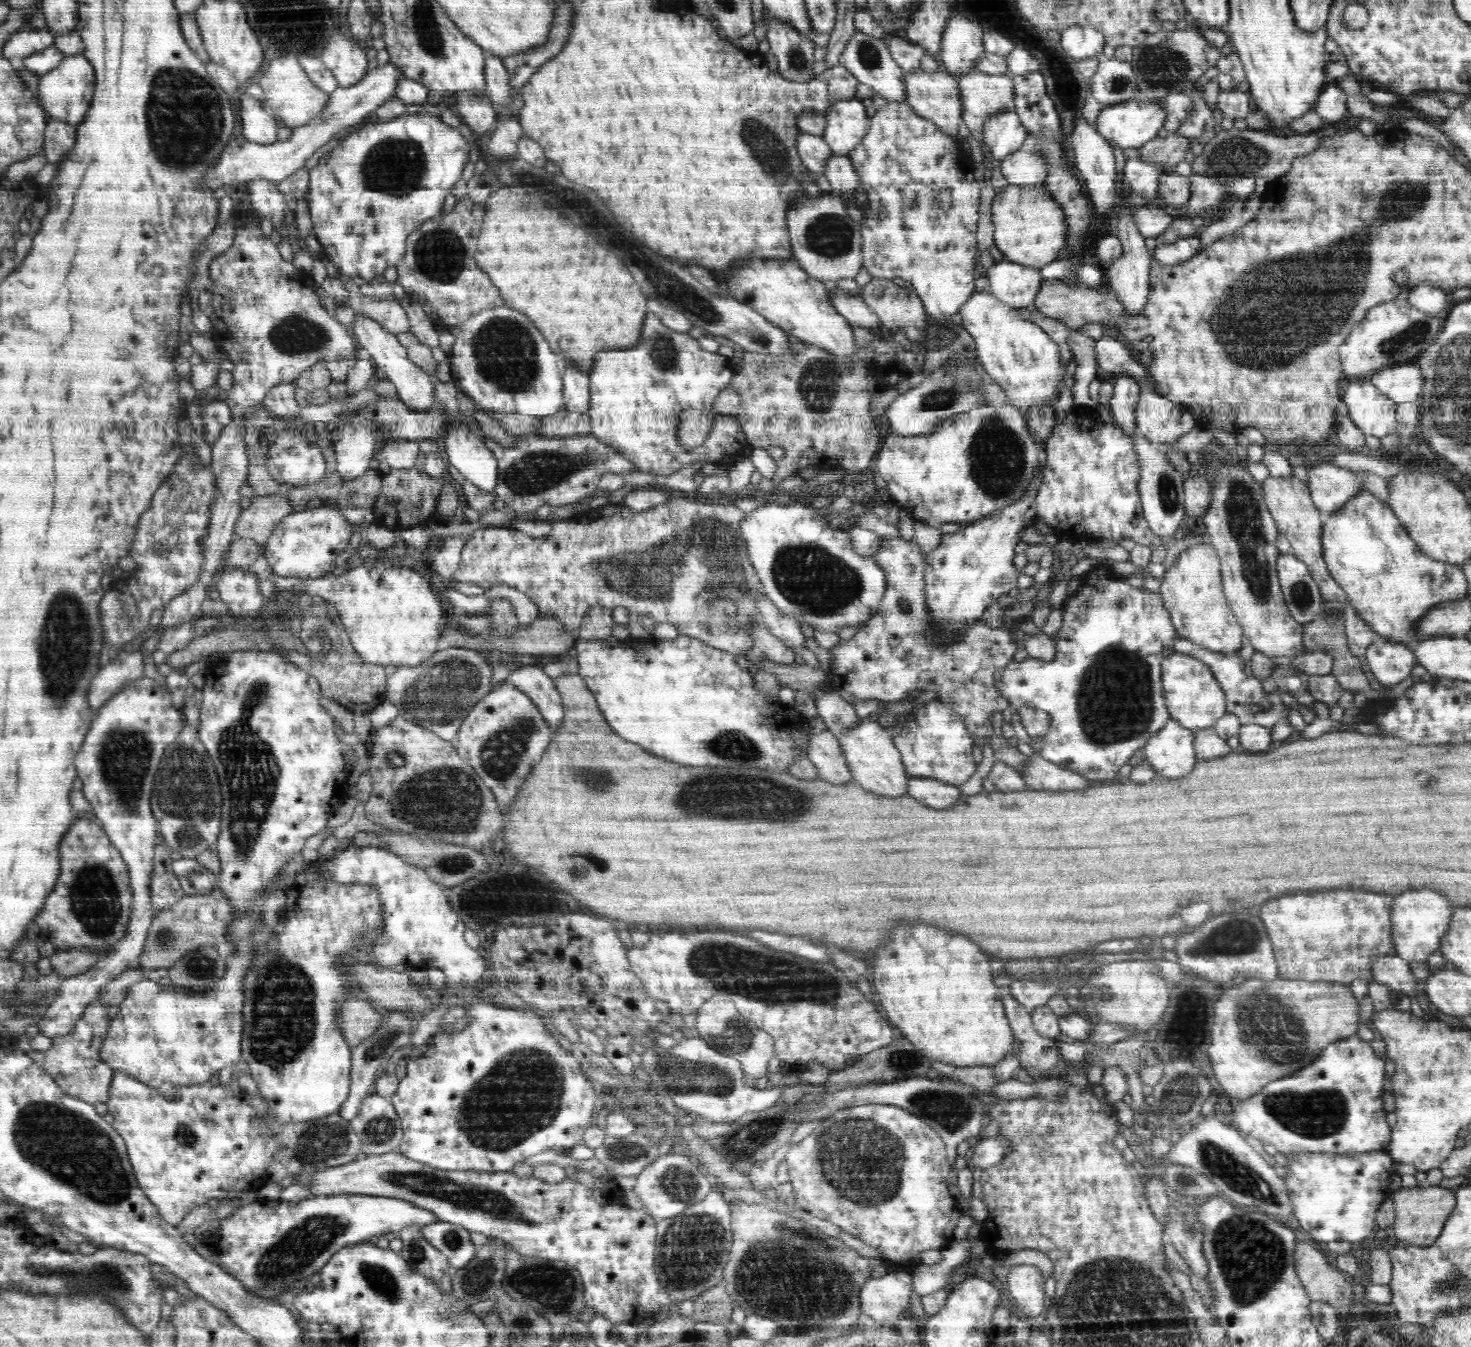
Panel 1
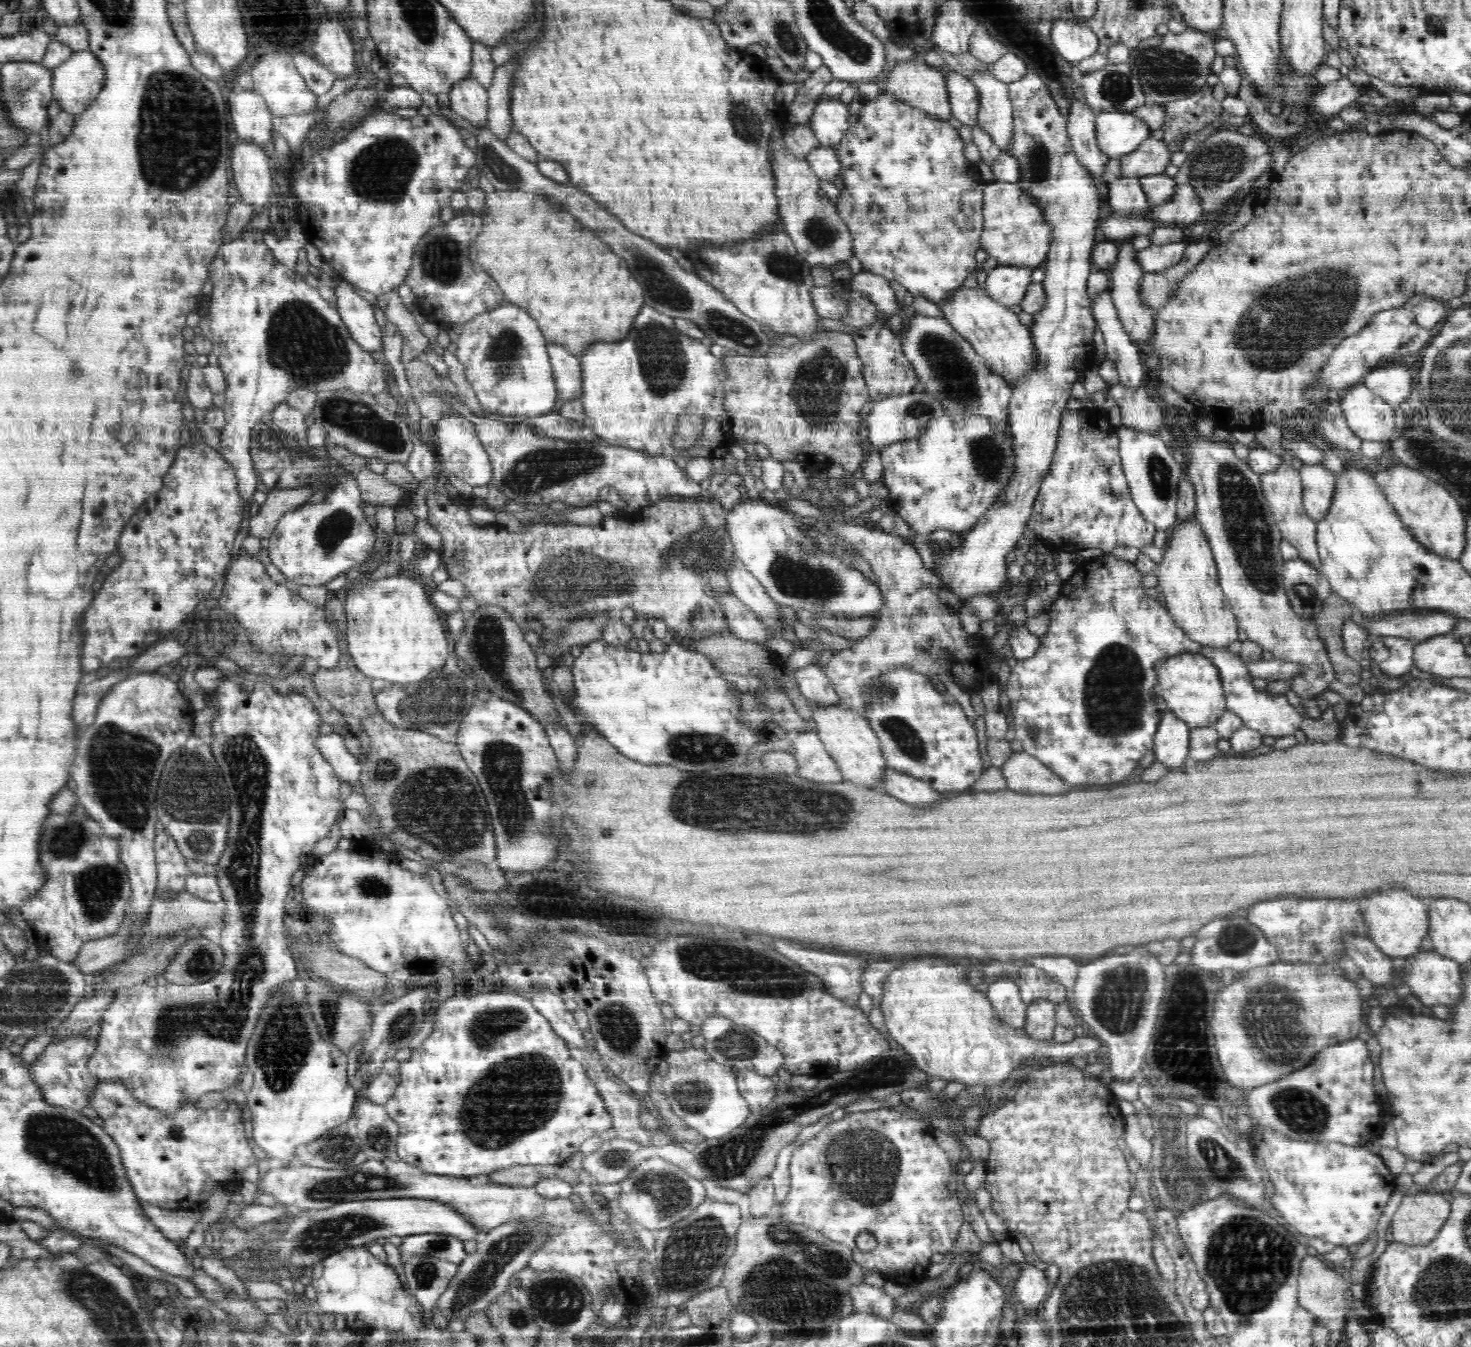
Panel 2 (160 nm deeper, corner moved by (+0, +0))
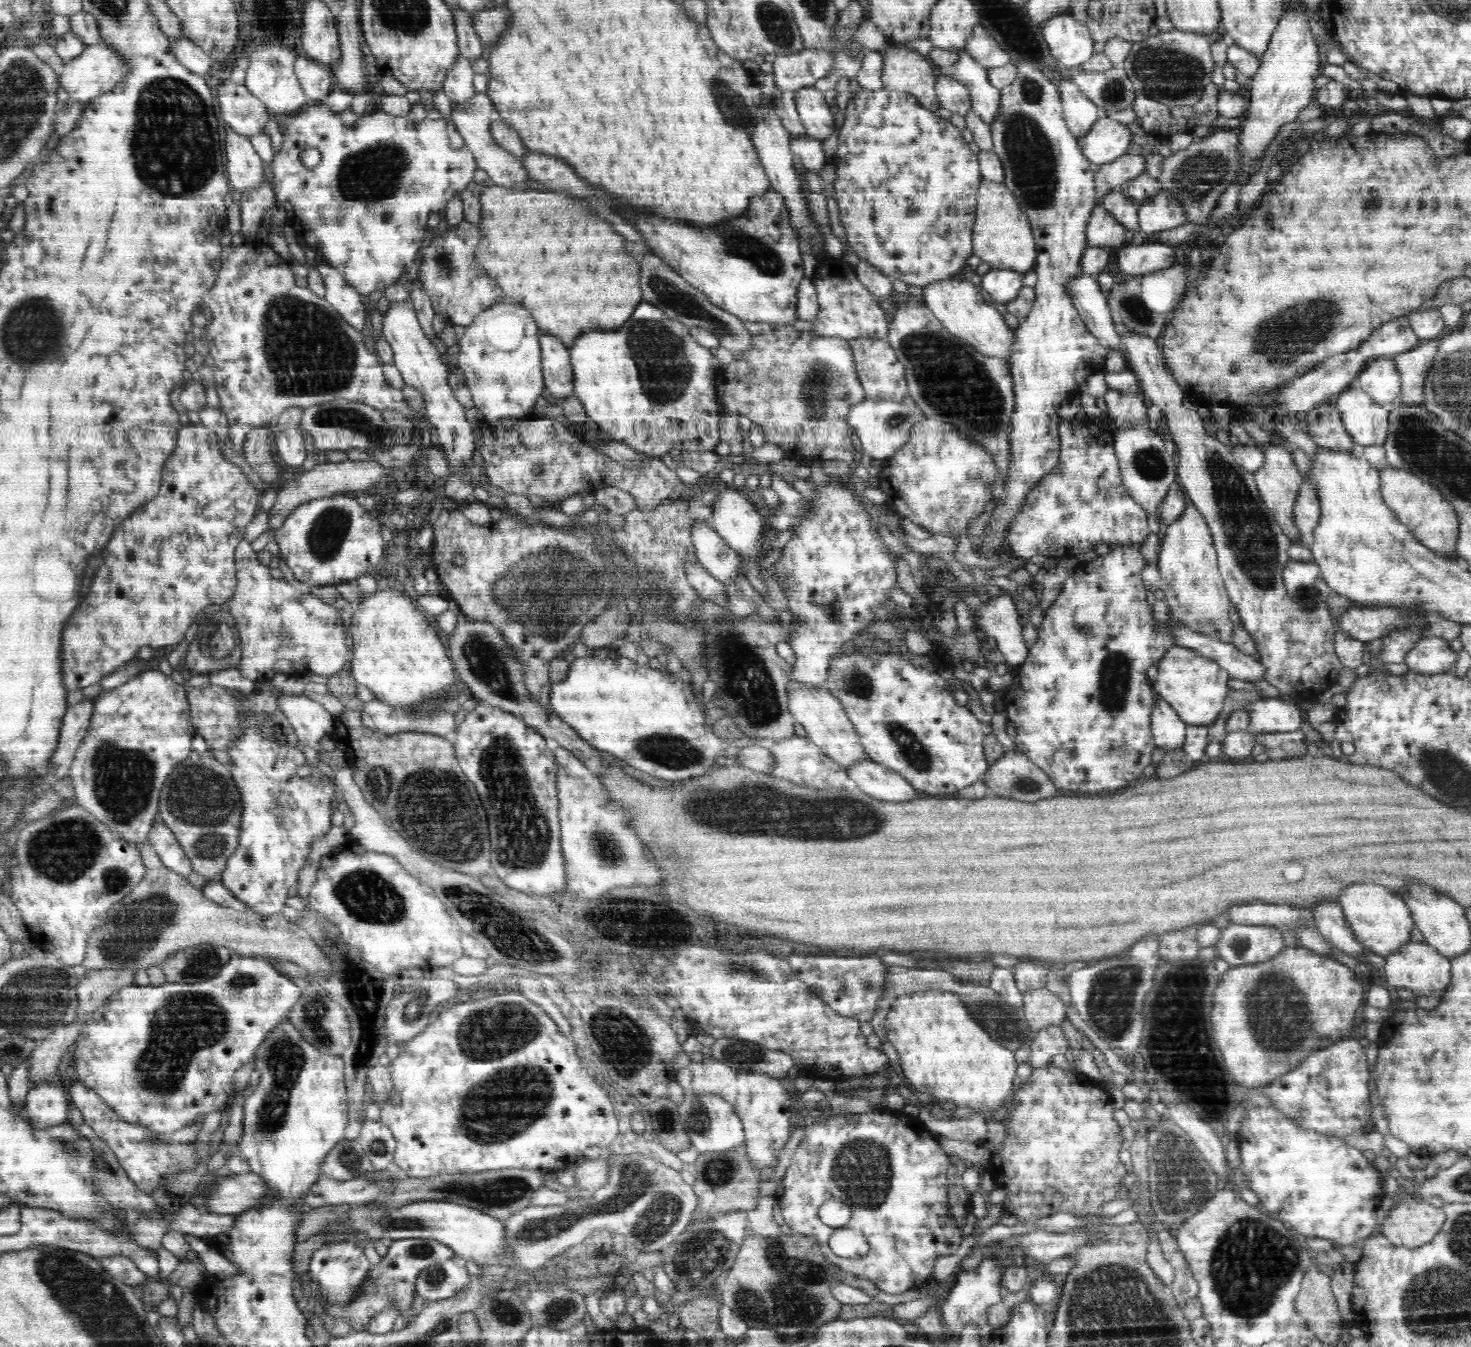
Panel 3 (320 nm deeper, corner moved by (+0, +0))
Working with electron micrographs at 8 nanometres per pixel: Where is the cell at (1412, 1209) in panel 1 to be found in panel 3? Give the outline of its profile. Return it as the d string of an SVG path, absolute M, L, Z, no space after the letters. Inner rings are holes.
M1405 1196L1399 1198L1387 1214L1382 1215L1378 1225L1378 1233L1386 1236L1394 1246L1402 1246L1408 1249L1419 1248L1434 1239L1434 1236L1440 1232L1446 1217L1445 1212L1440 1207L1431 1205L1429 1200L1424 1201Z

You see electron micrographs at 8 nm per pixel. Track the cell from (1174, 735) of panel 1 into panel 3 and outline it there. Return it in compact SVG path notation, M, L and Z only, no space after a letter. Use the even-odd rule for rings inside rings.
M1160 697L1154 701L1151 712L1151 731L1160 748L1176 750L1184 744L1187 724L1177 715L1170 703Z

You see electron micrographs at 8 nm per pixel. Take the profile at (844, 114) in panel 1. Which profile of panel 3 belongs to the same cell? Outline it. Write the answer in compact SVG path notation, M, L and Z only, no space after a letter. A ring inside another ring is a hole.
M814 86L804 87L794 92L795 105L802 121L806 127L807 136L824 141L834 133L834 117L830 105L824 100L824 93L816 90Z

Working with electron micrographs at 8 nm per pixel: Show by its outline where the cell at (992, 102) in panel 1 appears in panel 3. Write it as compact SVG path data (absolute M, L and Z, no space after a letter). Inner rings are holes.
M938 75L935 91L940 107L962 116L972 109L969 90L958 80Z

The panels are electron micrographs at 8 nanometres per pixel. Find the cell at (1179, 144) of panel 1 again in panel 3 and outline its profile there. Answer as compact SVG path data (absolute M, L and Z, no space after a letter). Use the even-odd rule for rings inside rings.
M1152 151L1146 155L1124 154L1113 162L1102 165L1095 173L1096 192L1098 199L1106 197L1108 192L1118 189L1124 182L1128 182L1144 174L1146 170L1146 158L1152 156Z

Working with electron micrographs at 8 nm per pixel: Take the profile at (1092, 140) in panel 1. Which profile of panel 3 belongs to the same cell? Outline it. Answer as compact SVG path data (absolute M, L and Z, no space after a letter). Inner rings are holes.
M1062 76L1059 82L1059 95L1063 117L1070 133L1077 139L1084 138L1090 127L1098 120L1101 111L1074 83L1071 76Z

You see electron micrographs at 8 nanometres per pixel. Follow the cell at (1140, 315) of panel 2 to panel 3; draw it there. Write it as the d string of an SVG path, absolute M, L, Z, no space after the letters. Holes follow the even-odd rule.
M1124 332L1123 343L1127 369L1137 376L1140 390L1147 401L1164 411L1168 430L1178 447L1178 483L1209 526L1226 592L1240 615L1241 625L1253 638L1258 656L1264 665L1263 680L1278 689L1280 698L1293 697L1298 702L1317 701L1326 690L1338 683L1338 672L1342 672L1343 668L1335 654L1336 624L1330 615L1328 605L1324 602L1318 608L1307 611L1289 597L1283 581L1283 570L1291 561L1288 548L1292 540L1284 534L1274 513L1265 506L1253 473L1236 462L1231 449L1216 439L1210 426L1204 424L1199 415L1182 405L1184 391L1165 365L1158 340L1133 332Z

